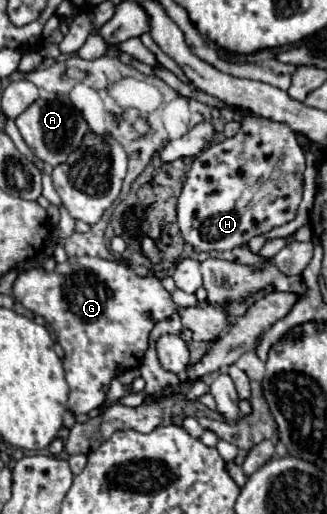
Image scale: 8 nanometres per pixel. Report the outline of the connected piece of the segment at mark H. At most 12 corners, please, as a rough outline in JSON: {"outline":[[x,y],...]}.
{"outline":[[244,116],[178,198],[184,240],[232,250],[290,222],[304,152]]}

